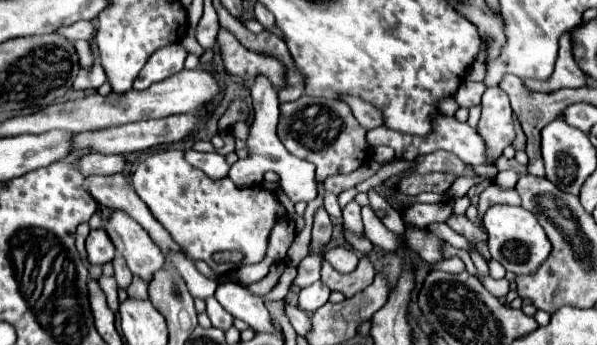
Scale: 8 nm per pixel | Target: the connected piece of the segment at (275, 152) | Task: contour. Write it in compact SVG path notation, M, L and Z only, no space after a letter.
M258 77L250 89L252 97L252 109L254 109L254 119L250 125L250 133L246 139L246 149L248 155L244 159L238 159L232 167L228 177L238 185L256 185L262 181L262 175L266 171L274 171L280 175L280 185L286 191L286 195L296 203L296 201L312 201L318 197L318 185L316 185L316 175L314 175L314 163L298 159L286 151L286 147L280 143L276 135L276 123L278 123L278 95L276 89L266 81L266 77Z

